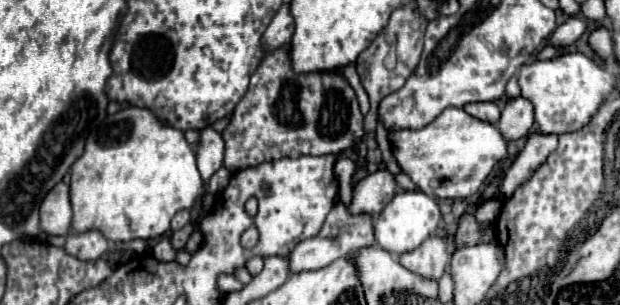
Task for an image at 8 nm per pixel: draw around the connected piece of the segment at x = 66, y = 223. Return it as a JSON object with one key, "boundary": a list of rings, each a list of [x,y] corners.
{"boundary":[[[56,184],[40,206],[40,228],[48,236],[66,236],[72,226],[72,206],[68,186]]]}

